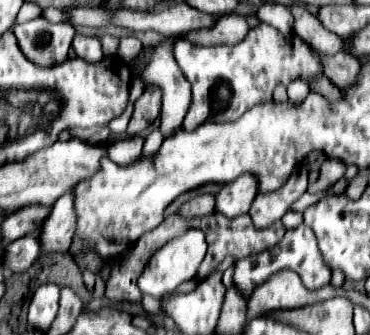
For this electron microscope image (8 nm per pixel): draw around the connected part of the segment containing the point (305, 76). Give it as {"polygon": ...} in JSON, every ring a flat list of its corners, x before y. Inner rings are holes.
{"polygon":[[267,23,253,27,237,45,203,47,187,39,175,43,175,59,191,83,191,105,183,121,183,129,193,131,205,121,237,121,245,111,259,103,269,103,277,85,289,85,295,79,313,85,317,75,323,75,321,53,305,43,297,33,287,39,281,31],[231,87,231,97,229,97]]}

